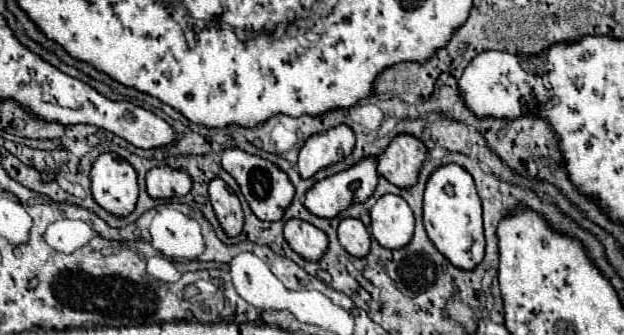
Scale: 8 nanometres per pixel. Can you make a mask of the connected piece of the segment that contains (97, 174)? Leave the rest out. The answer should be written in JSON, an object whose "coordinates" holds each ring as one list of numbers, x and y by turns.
{"coordinates":[[104,153,92,167,92,195,94,201,108,213,122,217,130,215,138,199,136,171,120,157]]}

